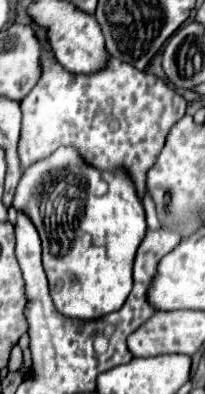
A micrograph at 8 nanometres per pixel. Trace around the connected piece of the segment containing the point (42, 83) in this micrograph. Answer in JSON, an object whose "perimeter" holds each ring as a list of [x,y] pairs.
{"perimeter":[[[43,52],[43,76],[37,82],[37,86],[21,100],[21,136],[17,144],[17,154],[21,160],[21,172],[25,172],[31,164],[39,162],[41,158],[51,156],[61,146],[73,146],[85,164],[101,170],[101,172],[113,172],[113,170],[125,170],[131,178],[139,198],[145,196],[145,172],[155,162],[155,156],[159,154],[159,148],[163,148],[163,140],[169,132],[169,128],[183,118],[187,100],[165,80],[141,72],[135,66],[113,60],[111,64],[97,74],[83,76],[83,74],[71,74],[67,72],[55,58],[49,58]]]}

